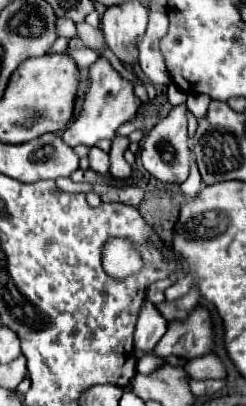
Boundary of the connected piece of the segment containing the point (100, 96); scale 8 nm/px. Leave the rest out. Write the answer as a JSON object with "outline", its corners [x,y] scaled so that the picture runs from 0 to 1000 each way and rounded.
{"outline":[[[402,140],[362,165],[362,214],[346,224],[346,249],[321,288],[264,318],[256,347],[272,357],[362,357],[378,362],[411,342],[459,342],[476,318],[549,288],[573,249],[541,229],[541,209],[492,190],[427,140]]]}

